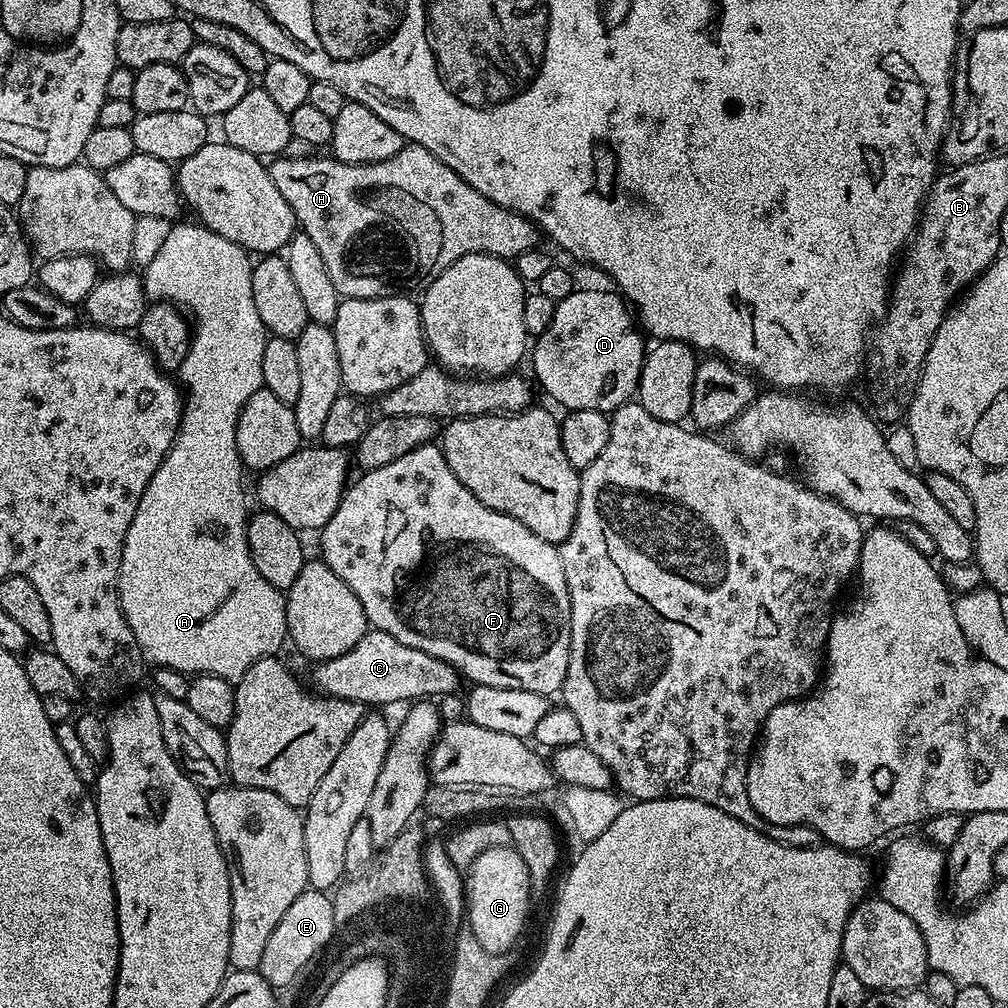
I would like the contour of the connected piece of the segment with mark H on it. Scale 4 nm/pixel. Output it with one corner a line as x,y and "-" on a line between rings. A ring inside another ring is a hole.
405,143
404,148
398,150
398,154
394,154
394,158
386,158
382,162
373,164
347,164
328,154
325,156
317,154
306,158
281,155
267,165
267,170
274,186
278,186
279,192
282,193
282,198
286,198
286,202
290,202
290,210
294,210
297,225
313,240
314,246
318,246
318,251
322,253
322,262
326,262
326,274
330,274
330,282
334,282
334,286
345,300
412,294
415,293
415,288
420,290
430,282
434,282
434,278
438,278
438,274
442,274
442,270
446,270
446,266
450,266
466,254
490,254
512,262
515,261
518,254
535,248
538,244
536,241
538,229
532,221
527,220
524,216
519,216
516,212
511,212
509,208
498,206
490,197
478,194
478,190
474,190
474,186
470,186
462,177
454,174
454,170
450,170
450,166
446,166
446,162
434,158
434,154
430,154
430,150
417,144

